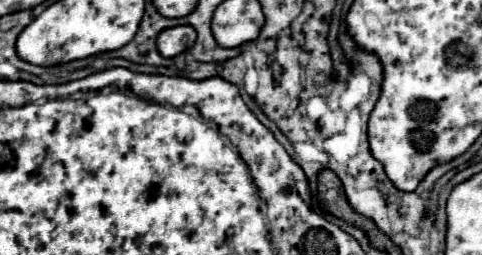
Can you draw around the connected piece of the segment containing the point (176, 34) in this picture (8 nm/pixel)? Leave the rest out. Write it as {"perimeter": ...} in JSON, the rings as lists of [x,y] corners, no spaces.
{"perimeter":[[[179,25],[179,27],[169,27],[157,35],[157,51],[163,57],[175,57],[181,51],[187,51],[195,43],[195,29],[191,25]]]}

